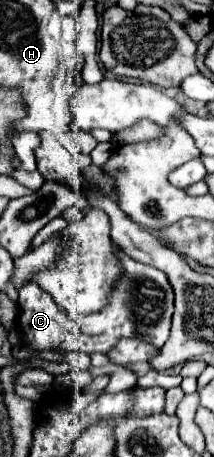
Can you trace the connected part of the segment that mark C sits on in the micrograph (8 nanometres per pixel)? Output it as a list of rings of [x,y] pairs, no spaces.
[[[124,251],[116,253],[122,265],[122,273],[116,277],[108,295],[106,307],[90,313],[78,321],[70,319],[52,297],[36,283],[28,283],[18,289],[18,317],[16,329],[22,343],[34,351],[80,351],[80,353],[108,353],[122,337],[144,337],[156,349],[160,349],[170,333],[170,321],[174,313],[174,293],[168,279],[158,269],[138,263]]]

